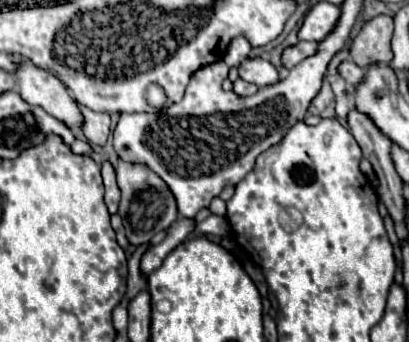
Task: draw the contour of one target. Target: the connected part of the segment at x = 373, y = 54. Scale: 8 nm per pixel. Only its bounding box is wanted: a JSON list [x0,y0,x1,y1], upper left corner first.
[349,16,393,68]

